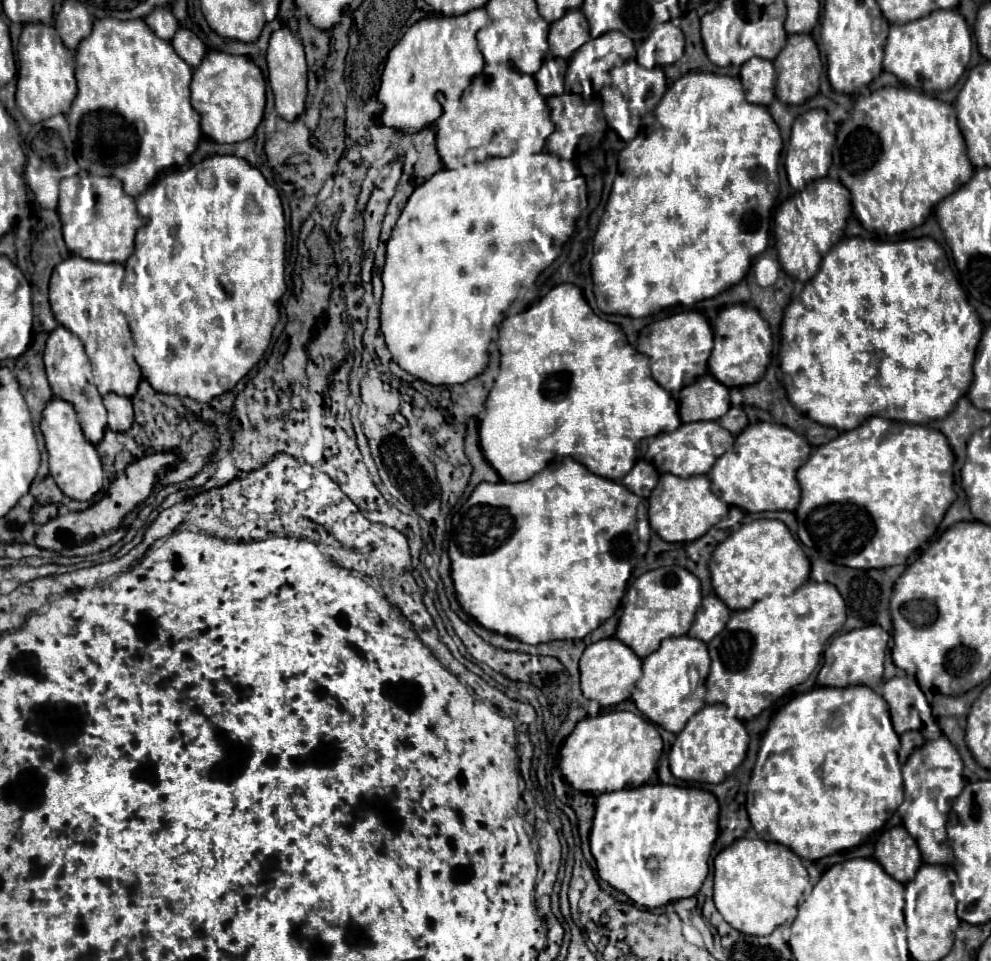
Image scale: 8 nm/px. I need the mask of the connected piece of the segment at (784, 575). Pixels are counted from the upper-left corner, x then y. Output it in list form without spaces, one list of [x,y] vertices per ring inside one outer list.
[[[754,520],[742,524],[720,542],[710,560],[714,592],[728,608],[746,610],[768,594],[792,594],[810,576],[810,560],[780,520]]]

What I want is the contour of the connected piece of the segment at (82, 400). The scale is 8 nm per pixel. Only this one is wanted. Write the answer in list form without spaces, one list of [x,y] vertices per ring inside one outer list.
[[[58,326],[46,340],[46,350],[44,350],[44,364],[46,364],[46,374],[52,386],[54,396],[70,402],[80,418],[84,436],[88,442],[98,444],[104,438],[104,432],[108,428],[106,424],[106,408],[102,404],[102,396],[98,394],[96,386],[90,384],[90,376],[92,376],[92,368],[90,368],[90,360],[84,352],[82,342],[78,340],[76,334],[72,334],[70,330],[66,330],[64,326]]]

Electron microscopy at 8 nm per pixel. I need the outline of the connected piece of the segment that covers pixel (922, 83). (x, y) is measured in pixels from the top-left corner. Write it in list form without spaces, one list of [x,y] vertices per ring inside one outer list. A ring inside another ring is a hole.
[[[936,10],[920,20],[908,24],[892,24],[884,70],[892,72],[900,82],[924,92],[948,90],[958,78],[964,74],[972,52],[972,38],[968,32],[968,24],[958,10]]]

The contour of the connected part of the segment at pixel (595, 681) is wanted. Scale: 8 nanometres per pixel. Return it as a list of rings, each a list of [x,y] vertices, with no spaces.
[[[606,638],[590,644],[580,658],[582,694],[588,700],[596,700],[600,706],[614,706],[622,700],[628,700],[640,676],[642,676],[642,660],[616,638]]]

